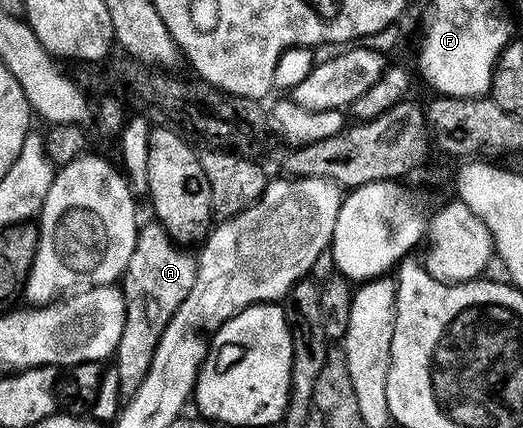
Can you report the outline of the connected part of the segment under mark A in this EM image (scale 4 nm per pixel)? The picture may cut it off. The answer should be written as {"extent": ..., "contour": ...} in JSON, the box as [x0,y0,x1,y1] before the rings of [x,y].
{"extent":[113,223,196,398],"contour":[[[144,223],[140,227],[129,266],[121,277],[123,297],[127,299],[127,305],[121,342],[113,357],[113,371],[119,379],[119,394],[123,398],[137,394],[141,382],[145,382],[145,374],[149,374],[149,362],[153,362],[153,354],[157,350],[157,342],[169,318],[173,318],[177,306],[181,306],[189,290],[193,290],[195,281],[196,257],[192,253],[190,256],[186,247],[176,244],[162,224],[150,223]]]}

